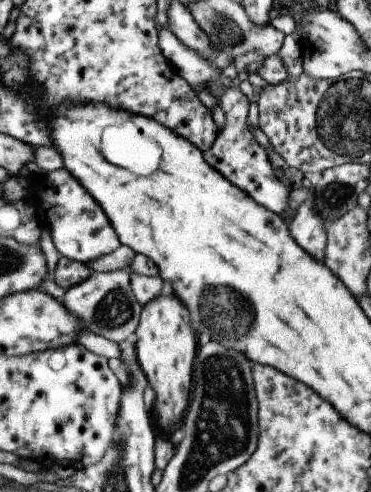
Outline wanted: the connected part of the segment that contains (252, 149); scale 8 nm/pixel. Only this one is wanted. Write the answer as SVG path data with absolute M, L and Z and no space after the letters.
M228 84L225 95L221 97L219 103L226 115L226 122L216 140L213 141L213 145L210 145L207 151L203 151L205 161L209 162L213 169L217 169L235 187L244 191L249 197L253 197L253 201L271 209L273 213L277 213L289 223L293 215L293 213L287 213L291 191L274 174L269 157L267 157L267 151L257 143L251 129L247 129L249 99L239 88L235 89Z

